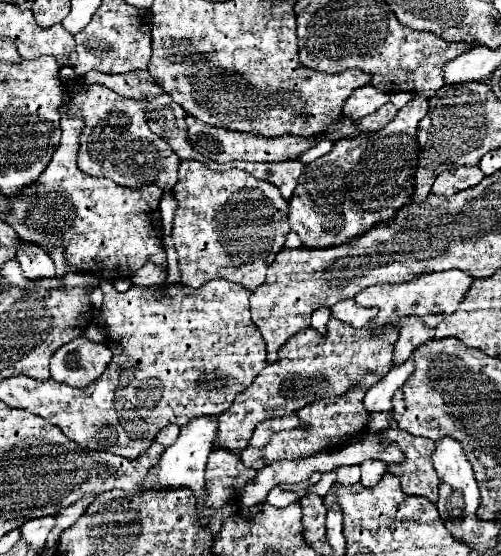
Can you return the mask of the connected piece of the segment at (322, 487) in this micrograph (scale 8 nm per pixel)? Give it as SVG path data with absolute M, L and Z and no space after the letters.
M326 472L326 474L322 476L322 480L320 480L316 486L310 486L310 488L308 488L308 492L318 492L320 496L326 496L334 482L336 482L336 480L334 480L334 478L330 478L330 476L328 476L328 472Z

